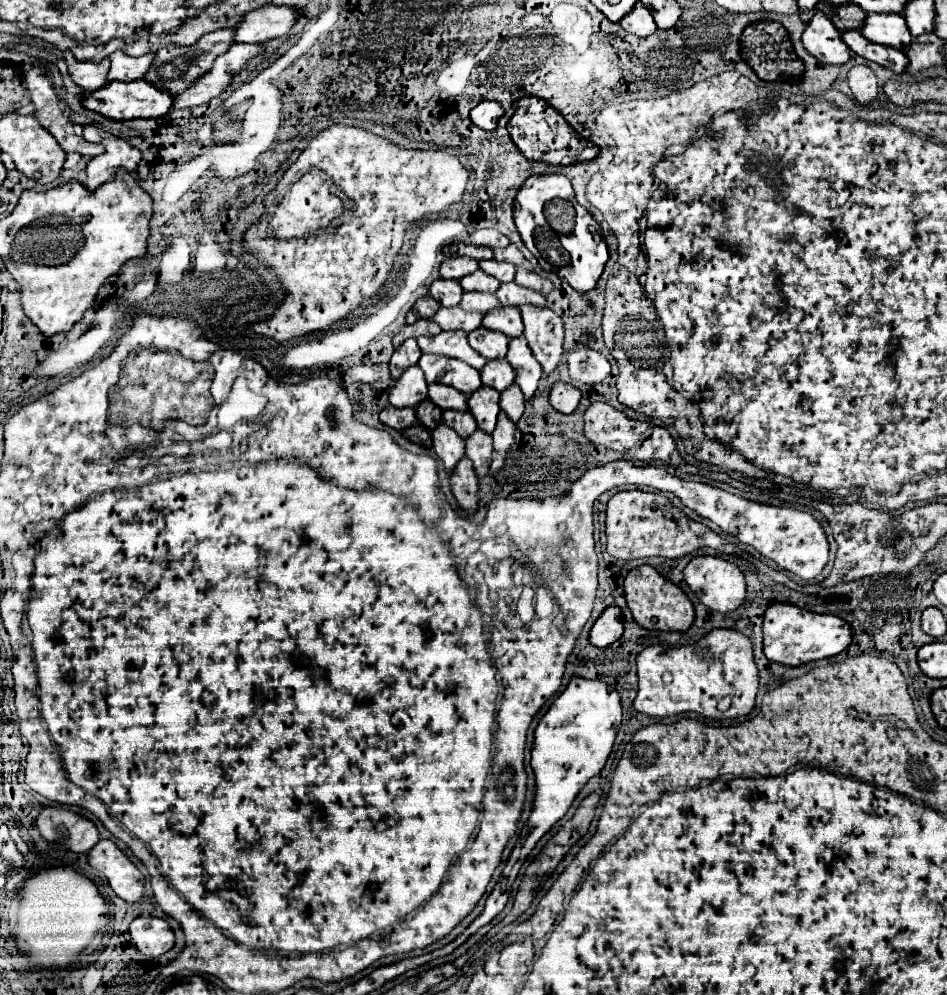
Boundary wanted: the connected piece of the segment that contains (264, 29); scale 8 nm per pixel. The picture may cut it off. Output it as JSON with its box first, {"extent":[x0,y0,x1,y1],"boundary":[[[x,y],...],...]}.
{"extent":[236,5,300,43],"boundary":[[[262,5],[250,11],[236,31],[240,43],[268,43],[280,35],[286,35],[298,23],[300,9],[288,5]]]}

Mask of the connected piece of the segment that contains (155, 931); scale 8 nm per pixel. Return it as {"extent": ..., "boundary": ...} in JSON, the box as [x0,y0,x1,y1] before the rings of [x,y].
{"extent":[130,917,174,957],"boundary":[[[136,917],[130,923],[130,935],[140,953],[148,957],[160,957],[174,947],[174,931],[160,917]]]}

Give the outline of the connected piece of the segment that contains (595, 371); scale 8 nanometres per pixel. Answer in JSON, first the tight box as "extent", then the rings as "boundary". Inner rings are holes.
{"extent":[568,347,610,383],"boundary":[[[590,347],[568,353],[568,369],[570,377],[582,383],[600,383],[610,375],[608,359]]]}

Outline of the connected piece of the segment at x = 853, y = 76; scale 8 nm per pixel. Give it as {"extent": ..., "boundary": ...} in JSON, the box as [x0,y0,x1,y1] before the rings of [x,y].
{"extent":[848,65,878,105],"boundary":[[[856,65],[848,71],[848,85],[860,105],[868,105],[878,97],[878,79],[866,65]]]}

